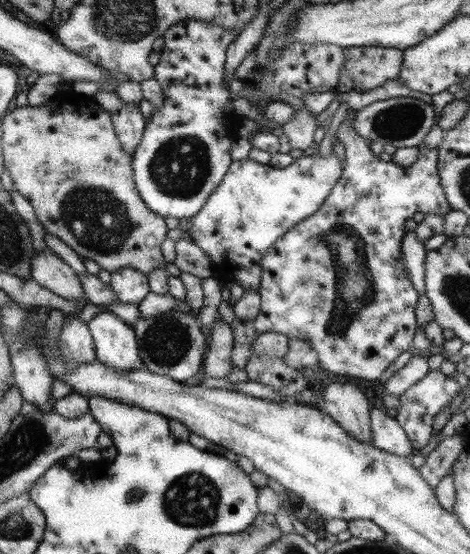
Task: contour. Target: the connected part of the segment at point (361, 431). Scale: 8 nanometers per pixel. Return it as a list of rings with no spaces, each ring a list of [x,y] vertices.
[[[339,379],[324,389],[322,397],[325,403],[323,410],[340,427],[356,440],[372,444],[371,403],[356,383]]]

